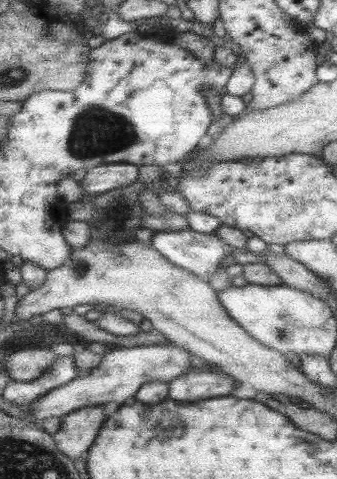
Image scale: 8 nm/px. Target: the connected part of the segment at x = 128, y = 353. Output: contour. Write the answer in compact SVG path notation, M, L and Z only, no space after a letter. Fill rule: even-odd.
M171 345L134 346L131 348L115 349L103 354L103 359L95 369L86 376L79 376L73 381L45 393L35 403L27 407L34 415L35 423L50 417L64 417L72 411L84 407L95 407L105 403L123 405L125 399L133 397L142 385L149 381L169 383L176 377L189 373L193 368L189 362L190 354L180 347Z

